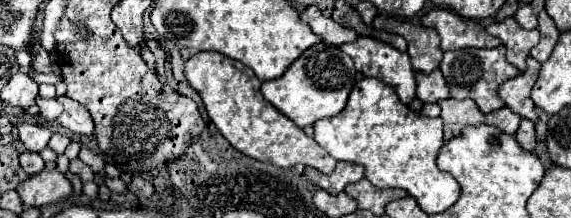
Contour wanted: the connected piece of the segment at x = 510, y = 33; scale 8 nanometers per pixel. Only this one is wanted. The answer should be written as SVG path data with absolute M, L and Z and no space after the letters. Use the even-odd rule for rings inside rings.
M513 17L499 21L499 23L491 23L487 27L487 33L501 39L501 43L507 49L507 61L511 65L515 65L517 69L525 69L525 59L527 59L531 47L537 45L541 39L537 29L531 29L531 31L521 29Z

